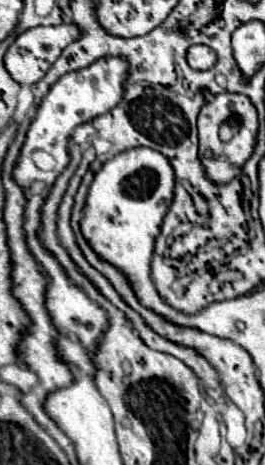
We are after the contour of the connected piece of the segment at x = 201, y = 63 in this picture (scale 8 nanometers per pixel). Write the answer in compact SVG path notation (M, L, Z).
M192 45L188 49L186 59L188 59L188 65L192 69L198 69L198 71L206 71L206 69L212 69L216 65L216 53L208 45Z

